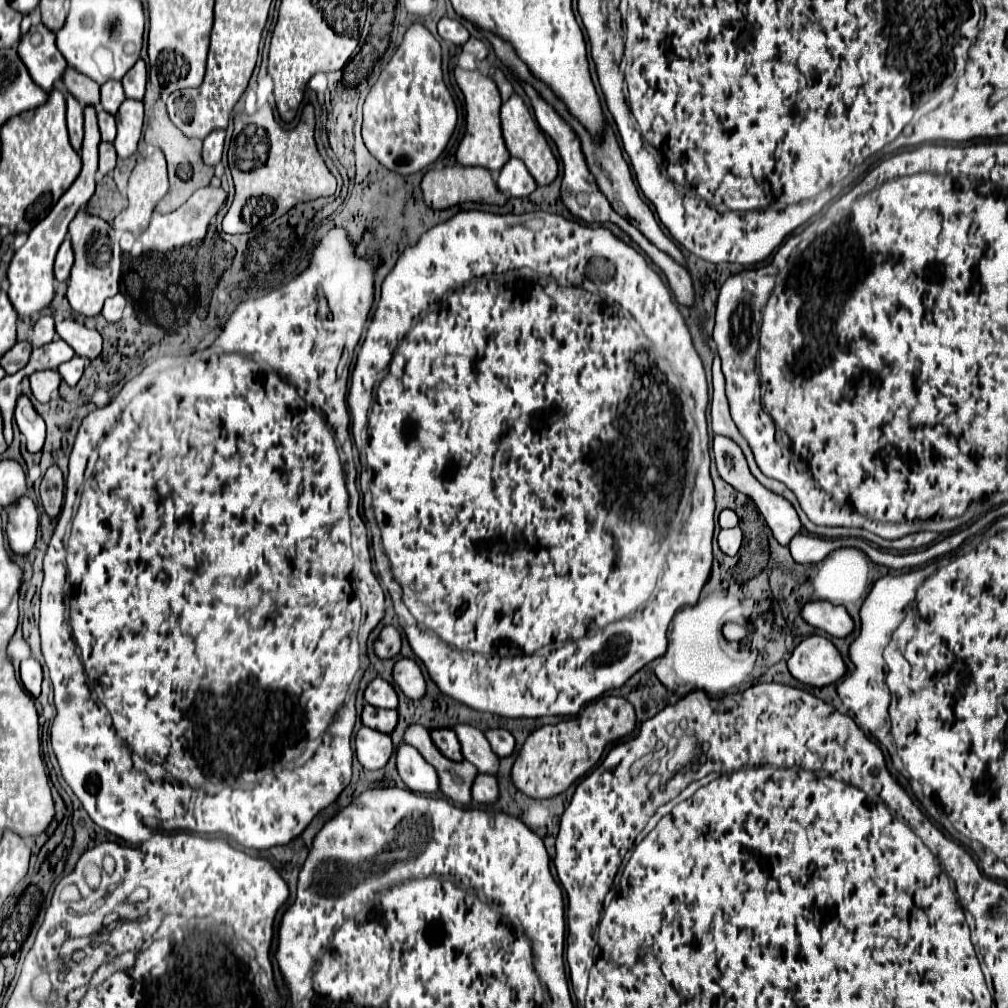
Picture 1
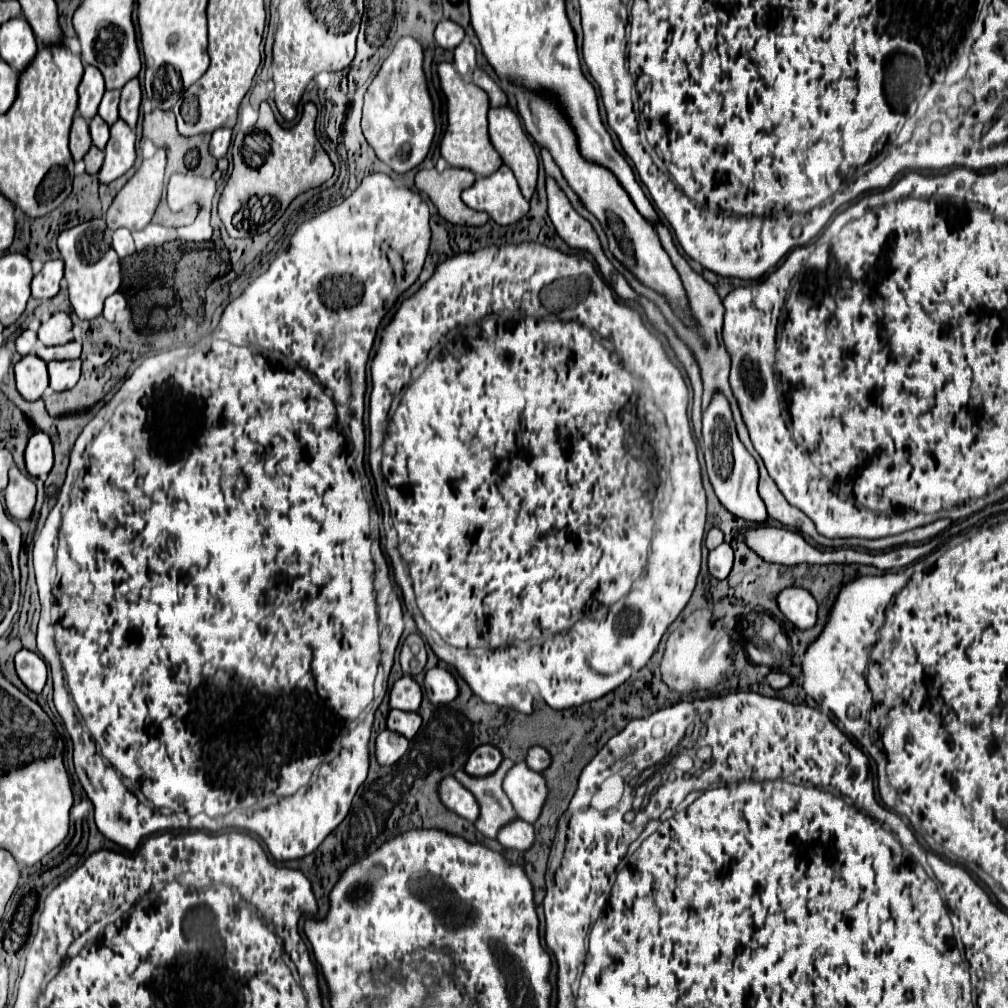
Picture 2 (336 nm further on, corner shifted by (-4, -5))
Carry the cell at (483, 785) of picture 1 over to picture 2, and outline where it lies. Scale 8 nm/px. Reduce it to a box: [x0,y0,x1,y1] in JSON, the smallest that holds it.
[498,820,534,852]

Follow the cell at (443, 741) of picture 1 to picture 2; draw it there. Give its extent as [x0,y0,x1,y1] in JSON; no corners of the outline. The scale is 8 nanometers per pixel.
[464,744,502,776]

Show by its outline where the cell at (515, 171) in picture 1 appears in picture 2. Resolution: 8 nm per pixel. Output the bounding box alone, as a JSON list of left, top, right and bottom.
[462,166,528,226]

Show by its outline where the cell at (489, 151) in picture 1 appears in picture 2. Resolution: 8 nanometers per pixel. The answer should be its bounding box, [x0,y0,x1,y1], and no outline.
[438,62,502,176]

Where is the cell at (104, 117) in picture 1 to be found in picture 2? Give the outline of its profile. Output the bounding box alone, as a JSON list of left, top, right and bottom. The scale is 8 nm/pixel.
[90,116,110,150]

